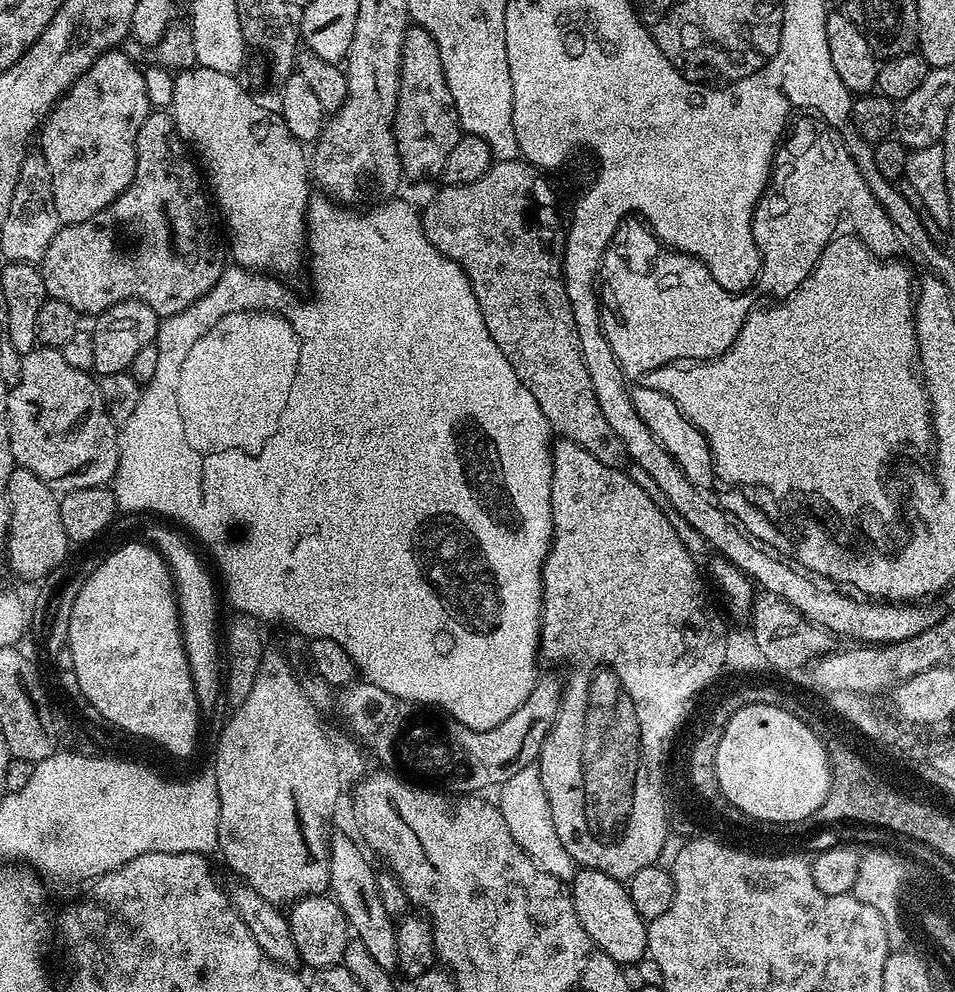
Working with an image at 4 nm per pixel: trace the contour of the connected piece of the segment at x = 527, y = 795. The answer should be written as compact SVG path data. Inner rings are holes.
M536 764L518 770L518 774L506 778L506 782L498 789L498 807L502 818L506 818L506 827L514 837L514 842L522 846L524 853L546 874L554 878L571 882L577 874L578 866L574 858L570 858L566 846L562 846L562 838L558 838L558 830L554 827L554 814L550 814L550 798L546 798L546 790L542 790L542 774Z

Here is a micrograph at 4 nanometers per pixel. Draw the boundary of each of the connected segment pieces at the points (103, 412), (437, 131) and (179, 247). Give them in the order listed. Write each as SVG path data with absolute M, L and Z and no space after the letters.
M38 346L22 357L20 381L8 393L8 429L13 461L19 467L30 470L30 474L42 478L42 482L46 482L57 494L107 485L118 470L118 426L102 402L97 377L92 372L74 370L59 348Z
M419 26L409 27L404 36L400 93L396 116L392 119L392 133L396 135L396 149L403 175L412 180L439 177L450 150L462 135L458 110L442 70L442 54L438 54L438 46L430 33Z
M149 111L146 122L142 122L142 130L138 130L136 169L134 170L134 178L130 182L130 186L126 186L124 193L114 202L110 202L110 206L106 206L106 210L98 210L98 214L94 214L94 218L86 218L86 222L61 226L54 234L50 246L46 246L46 254L42 261L42 271L49 297L58 302L66 302L66 306L73 308L78 314L85 314L84 312L99 314L123 300L141 300L142 303L150 306L150 310L154 310L157 316L161 318L173 316L182 310L186 310L194 302L198 302L198 298L202 298L209 292L214 286L214 282L218 282L218 278L224 273L226 267L226 261L224 261L224 256L226 260L226 248L225 245L224 248L220 245L220 236L216 233L216 224L212 221L212 212L208 209L208 200L210 204L210 196L206 191L205 181L202 179L201 173L198 171L189 149L186 147L184 139L178 134L176 124L173 122L171 115L167 111Z

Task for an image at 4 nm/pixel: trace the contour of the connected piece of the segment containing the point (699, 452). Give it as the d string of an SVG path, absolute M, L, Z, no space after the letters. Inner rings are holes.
M636 382L630 388L630 402L634 402L634 410L638 410L638 418L642 418L646 426L650 426L650 434L654 434L654 438L658 438L666 454L670 454L670 458L678 462L682 474L686 474L686 478L690 478L690 482L694 482L696 488L711 489L711 484L714 484L714 469L710 446L698 430L698 426L694 426L694 422L690 422L684 417L682 410L678 410L674 398L662 394L662 390L650 390L650 386Z

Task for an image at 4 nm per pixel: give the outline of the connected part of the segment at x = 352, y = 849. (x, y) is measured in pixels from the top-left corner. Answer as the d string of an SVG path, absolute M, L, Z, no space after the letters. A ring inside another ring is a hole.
M333 831L331 833L328 854L330 895L348 920L348 927L354 933L355 939L360 940L362 946L366 946L366 954L373 956L374 962L378 962L378 966L392 970L398 964L397 925L394 923L394 918L390 914L386 914L386 909L382 906L382 898L376 881L377 869L374 870L368 865L367 858L360 853L361 845L357 844L340 832Z

